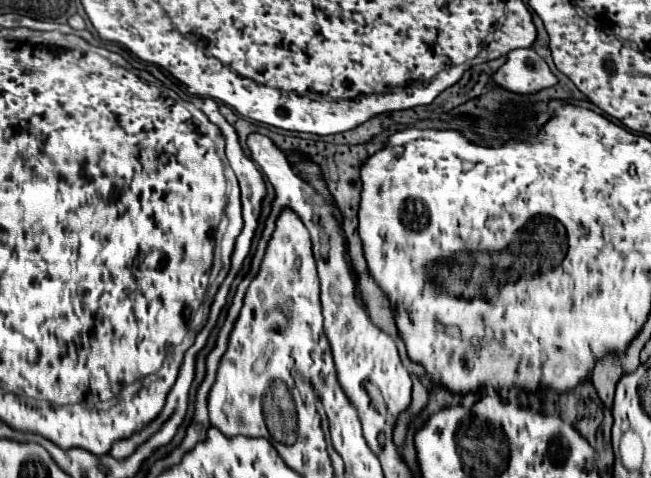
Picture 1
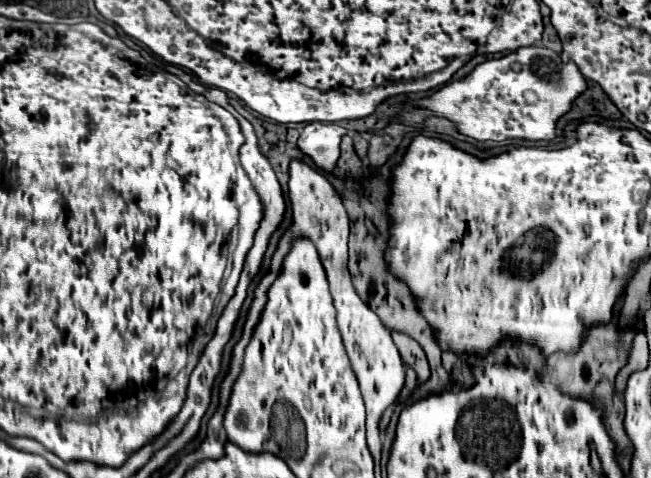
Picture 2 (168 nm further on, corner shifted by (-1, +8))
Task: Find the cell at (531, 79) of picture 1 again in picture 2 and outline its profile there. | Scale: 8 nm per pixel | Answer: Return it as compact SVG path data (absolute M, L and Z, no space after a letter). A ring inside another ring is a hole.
M527 46L503 58L485 60L467 78L445 84L431 98L415 102L415 110L401 114L401 120L409 126L421 126L427 114L437 114L455 122L461 134L475 140L551 140L555 136L555 120L571 108L571 102L585 86L585 78L573 62L563 64L559 54L549 48ZM525 92L533 92L537 102L527 104Z

